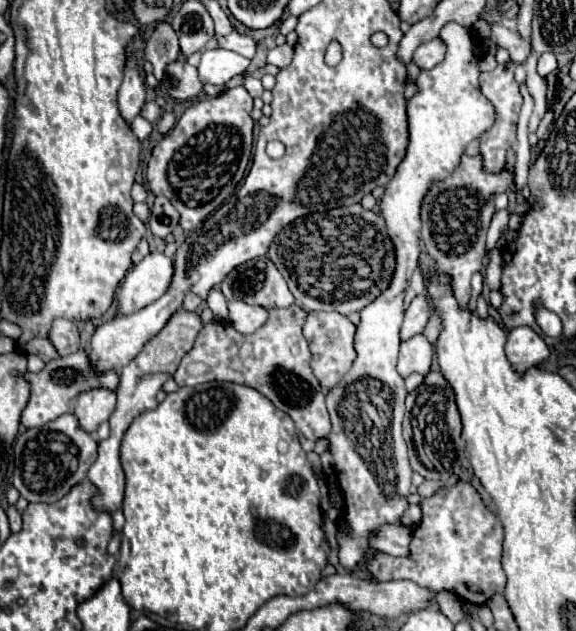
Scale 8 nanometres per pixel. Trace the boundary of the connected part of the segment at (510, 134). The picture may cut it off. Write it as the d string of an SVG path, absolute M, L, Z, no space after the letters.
M509 60L505 64L499 64L491 72L481 72L481 78L479 78L481 80L481 92L485 94L487 100L493 102L495 112L497 112L495 124L479 138L481 140L483 168L485 168L485 172L491 172L491 174L497 174L497 172L505 170L505 154L517 138L517 120L519 120L519 110L521 110L523 98L521 98L521 92L519 92L519 84L513 78L513 72L515 72L515 62Z

